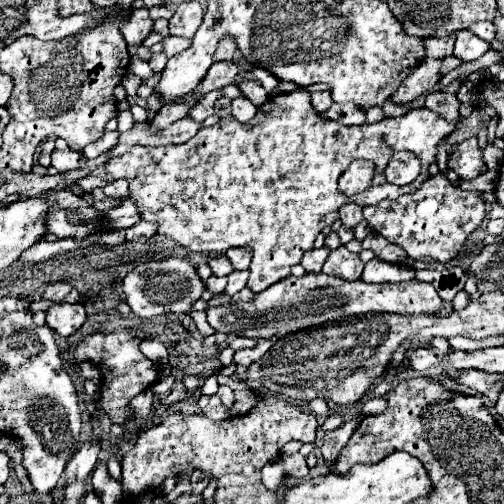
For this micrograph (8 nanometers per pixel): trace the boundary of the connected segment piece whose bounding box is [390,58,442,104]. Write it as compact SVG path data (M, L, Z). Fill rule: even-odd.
M424 58L422 64L412 72L396 90L396 94L390 98L394 104L408 104L414 102L416 98L432 92L432 88L438 84L438 74L440 74L440 62L434 58Z

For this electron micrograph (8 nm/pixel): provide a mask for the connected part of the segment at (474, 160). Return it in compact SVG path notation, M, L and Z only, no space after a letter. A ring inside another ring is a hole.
M468 138L464 142L460 142L454 152L448 158L448 166L460 176L460 178L474 178L480 172L484 172L484 162L482 162L482 154L478 150L478 142L476 138Z

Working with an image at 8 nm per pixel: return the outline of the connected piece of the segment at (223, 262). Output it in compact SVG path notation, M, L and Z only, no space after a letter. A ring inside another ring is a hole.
M216 256L208 262L208 266L212 268L212 274L214 276L228 276L232 272L232 266L230 266L230 260L226 256Z

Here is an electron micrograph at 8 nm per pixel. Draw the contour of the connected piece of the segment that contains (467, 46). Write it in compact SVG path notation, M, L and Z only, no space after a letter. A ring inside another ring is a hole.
M470 30L456 32L456 48L454 48L454 54L460 60L476 60L484 52L488 52L488 50L490 50L490 44L484 42L484 40L480 40L474 32L470 32Z

